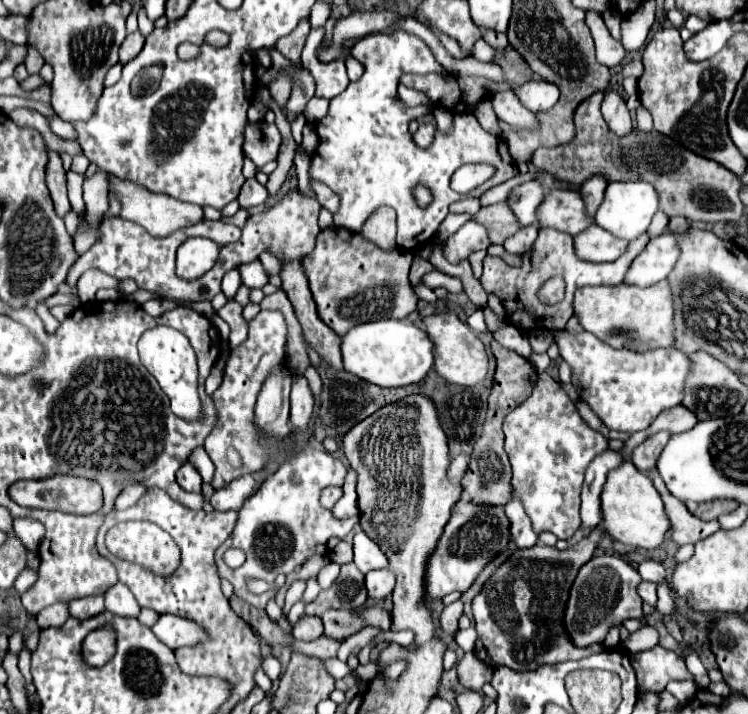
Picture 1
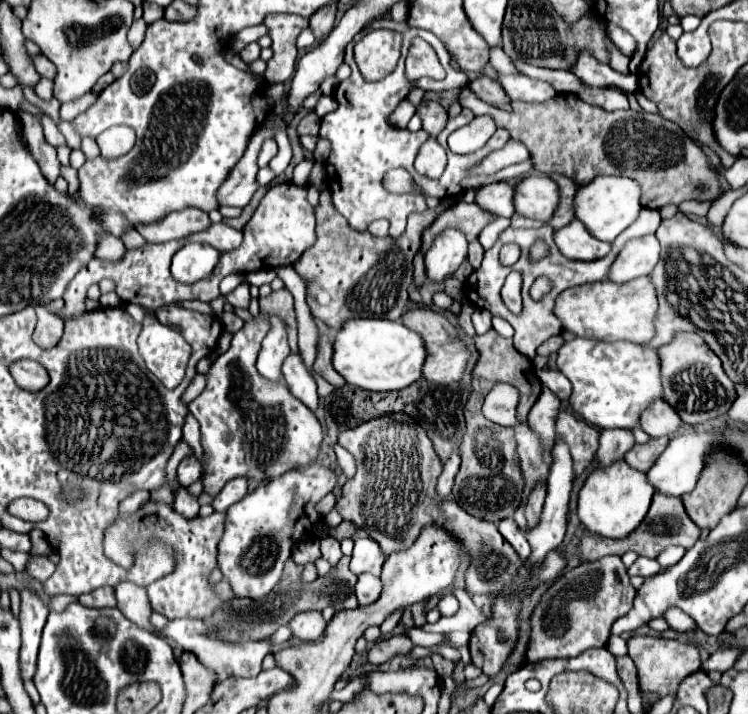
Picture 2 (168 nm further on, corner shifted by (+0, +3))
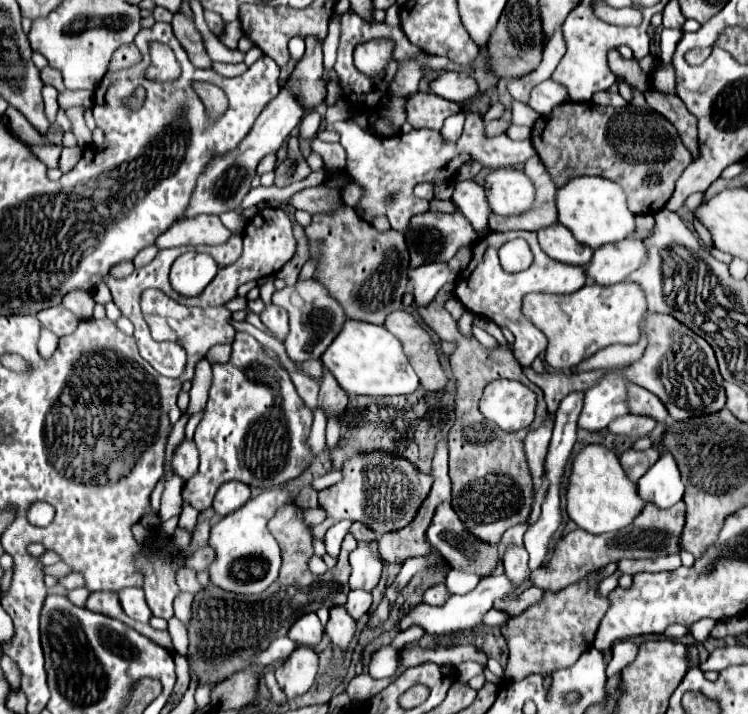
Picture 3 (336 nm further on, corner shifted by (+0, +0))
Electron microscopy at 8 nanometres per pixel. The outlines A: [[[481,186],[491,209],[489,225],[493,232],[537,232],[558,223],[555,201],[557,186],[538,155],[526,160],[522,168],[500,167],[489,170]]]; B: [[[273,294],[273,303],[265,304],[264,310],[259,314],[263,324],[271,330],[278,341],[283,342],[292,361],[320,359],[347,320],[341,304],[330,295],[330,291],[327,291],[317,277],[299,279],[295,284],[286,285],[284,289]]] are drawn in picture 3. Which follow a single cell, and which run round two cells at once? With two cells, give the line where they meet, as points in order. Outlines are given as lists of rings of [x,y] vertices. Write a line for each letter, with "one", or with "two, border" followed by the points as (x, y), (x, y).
A: two, border (522, 167), (523, 173), (534, 187), (534, 198), (529, 208), (520, 214), (491, 213)
B: two, border (273, 303), (275, 302), (283, 307), (288, 314), (288, 330), (284, 341)

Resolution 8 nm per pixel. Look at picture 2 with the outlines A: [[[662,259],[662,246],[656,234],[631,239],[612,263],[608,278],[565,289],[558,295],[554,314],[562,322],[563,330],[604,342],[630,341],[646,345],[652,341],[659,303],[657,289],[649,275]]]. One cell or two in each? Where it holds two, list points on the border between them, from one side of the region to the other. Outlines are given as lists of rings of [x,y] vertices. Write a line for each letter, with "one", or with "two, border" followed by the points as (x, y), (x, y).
A: two, border (648, 276), (638, 276), (625, 282), (614, 282), (607, 278)

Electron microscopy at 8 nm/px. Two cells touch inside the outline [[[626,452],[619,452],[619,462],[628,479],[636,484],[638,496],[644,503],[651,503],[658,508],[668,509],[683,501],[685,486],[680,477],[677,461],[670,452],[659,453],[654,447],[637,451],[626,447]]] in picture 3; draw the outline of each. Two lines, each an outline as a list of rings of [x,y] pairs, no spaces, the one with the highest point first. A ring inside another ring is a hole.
[[[654,447],[643,451],[626,448],[626,452],[619,452],[619,462],[628,479],[636,483],[658,461],[661,454]]]
[[[663,451],[658,461],[635,484],[643,502],[658,508],[668,509],[683,501],[685,486],[677,461],[670,452]]]

